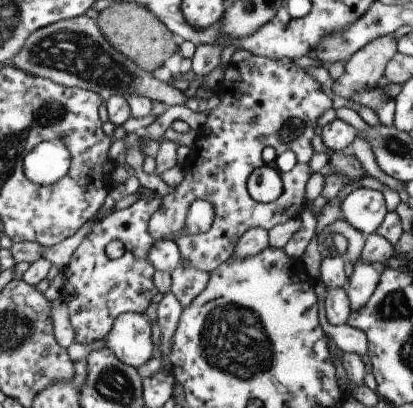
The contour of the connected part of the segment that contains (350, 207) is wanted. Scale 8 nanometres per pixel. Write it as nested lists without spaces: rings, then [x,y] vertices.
[[[365,187],[351,191],[339,209],[342,219],[364,235],[374,233],[387,213],[382,193]]]

